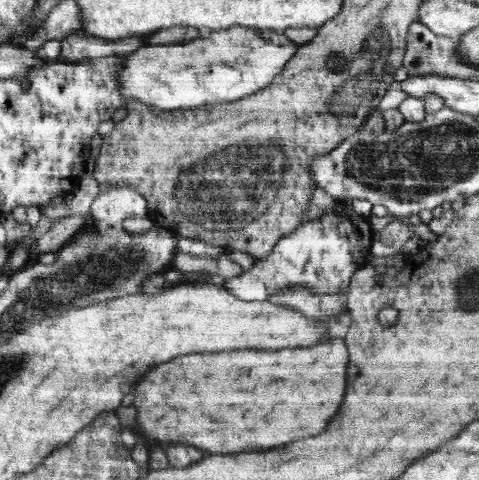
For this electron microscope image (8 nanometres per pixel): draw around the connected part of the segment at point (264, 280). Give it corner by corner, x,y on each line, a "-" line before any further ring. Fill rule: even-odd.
338,206
332,212
322,214
322,218
306,222
302,228
296,226
273,245
272,252
256,260
252,268
226,279
224,288
243,300
260,301
302,288
318,295
346,293
352,275
366,264
376,235
370,228
369,218
356,213
355,206

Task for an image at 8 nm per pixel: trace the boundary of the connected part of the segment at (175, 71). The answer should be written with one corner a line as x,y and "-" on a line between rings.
230,27
223,31
212,31
208,38
196,38
170,45
144,45
128,53
126,68
119,75
125,90
125,104
128,101
144,102
156,109
174,110
192,108
200,104
234,102
267,88
292,56
295,45
283,32
272,29
254,30
250,27

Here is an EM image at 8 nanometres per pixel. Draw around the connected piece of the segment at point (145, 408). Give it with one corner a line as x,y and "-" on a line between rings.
344,338
330,340
332,344
320,344
320,348
282,348
280,352
216,352
216,354
188,354
178,356
172,362
156,366
146,378
136,386
136,408
138,408
138,428
144,438
156,442
184,442
192,444
200,450
212,454
234,454
234,452
250,452
250,450
266,450
280,444
288,444
292,440
304,436
316,436
320,428
324,428
324,420
340,408
340,392
344,392
344,368
348,368
348,348
344,348

